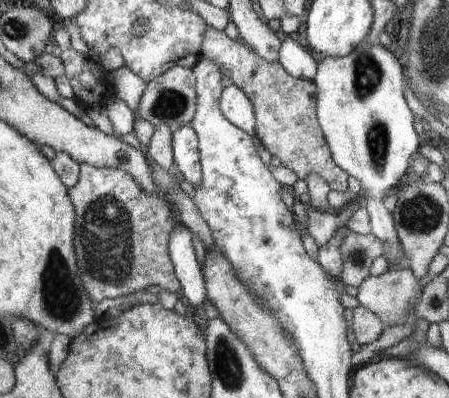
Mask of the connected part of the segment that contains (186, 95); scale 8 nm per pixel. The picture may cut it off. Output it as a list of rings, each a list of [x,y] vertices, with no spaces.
[[[173,66],[164,74],[154,77],[154,80],[149,80],[146,90],[141,96],[140,104],[138,104],[136,112],[133,112],[134,123],[136,118],[140,118],[154,126],[166,124],[172,133],[189,125],[197,108],[198,96],[196,96],[195,84],[194,70],[182,66]]]

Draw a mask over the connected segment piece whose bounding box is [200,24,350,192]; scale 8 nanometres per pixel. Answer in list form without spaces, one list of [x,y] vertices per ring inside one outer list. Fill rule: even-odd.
[[[208,24],[202,36],[204,38],[200,46],[201,59],[212,60],[223,71],[230,70],[230,80],[248,96],[254,106],[255,135],[264,148],[269,150],[272,156],[279,158],[281,166],[290,168],[300,180],[305,180],[312,172],[324,178],[330,190],[347,190],[350,176],[334,162],[317,119],[316,84],[313,81],[294,78],[287,71],[283,61],[268,62],[240,38],[231,39],[224,31],[216,30]]]

